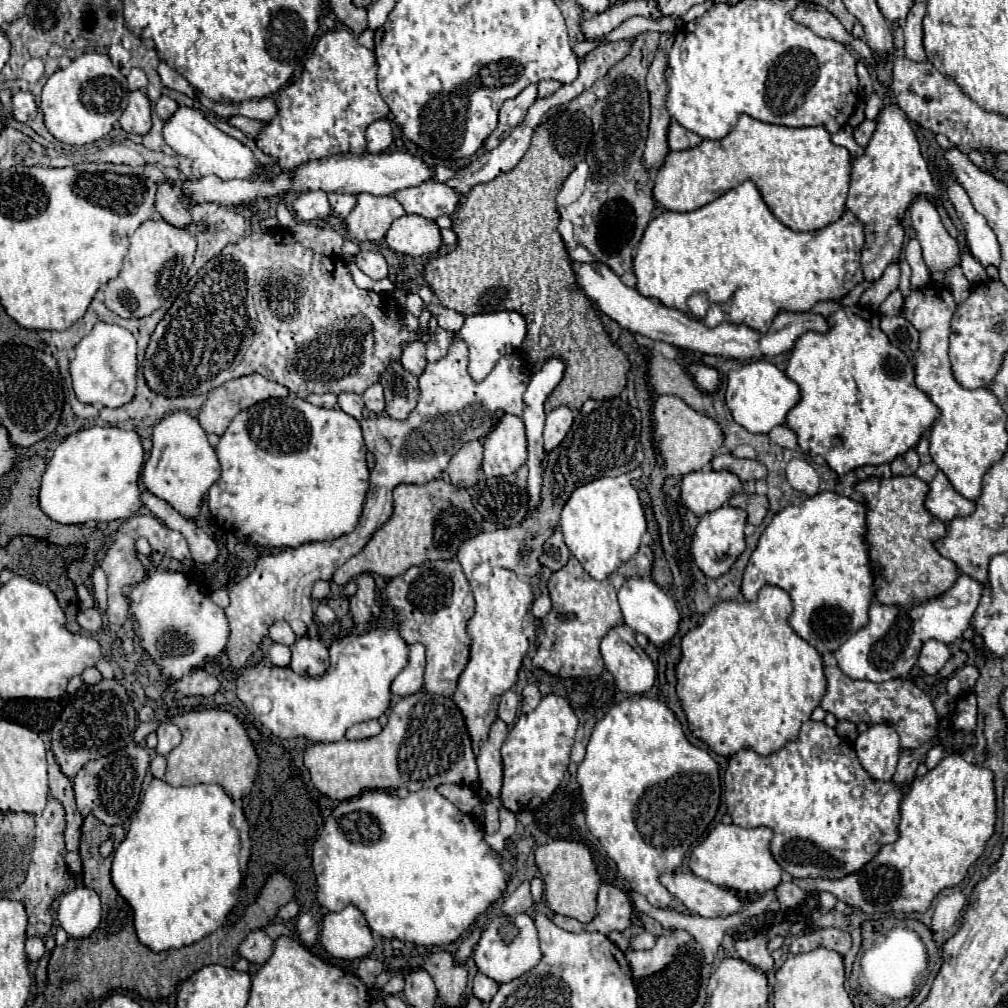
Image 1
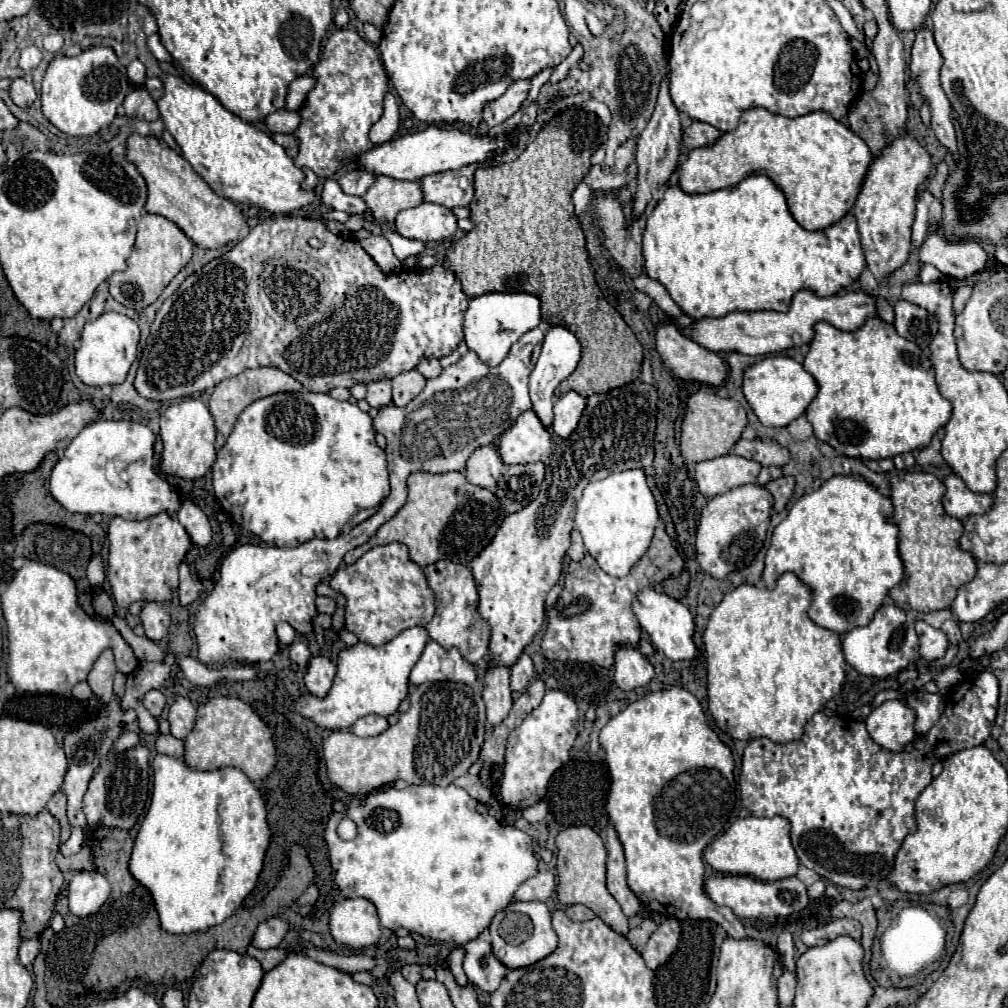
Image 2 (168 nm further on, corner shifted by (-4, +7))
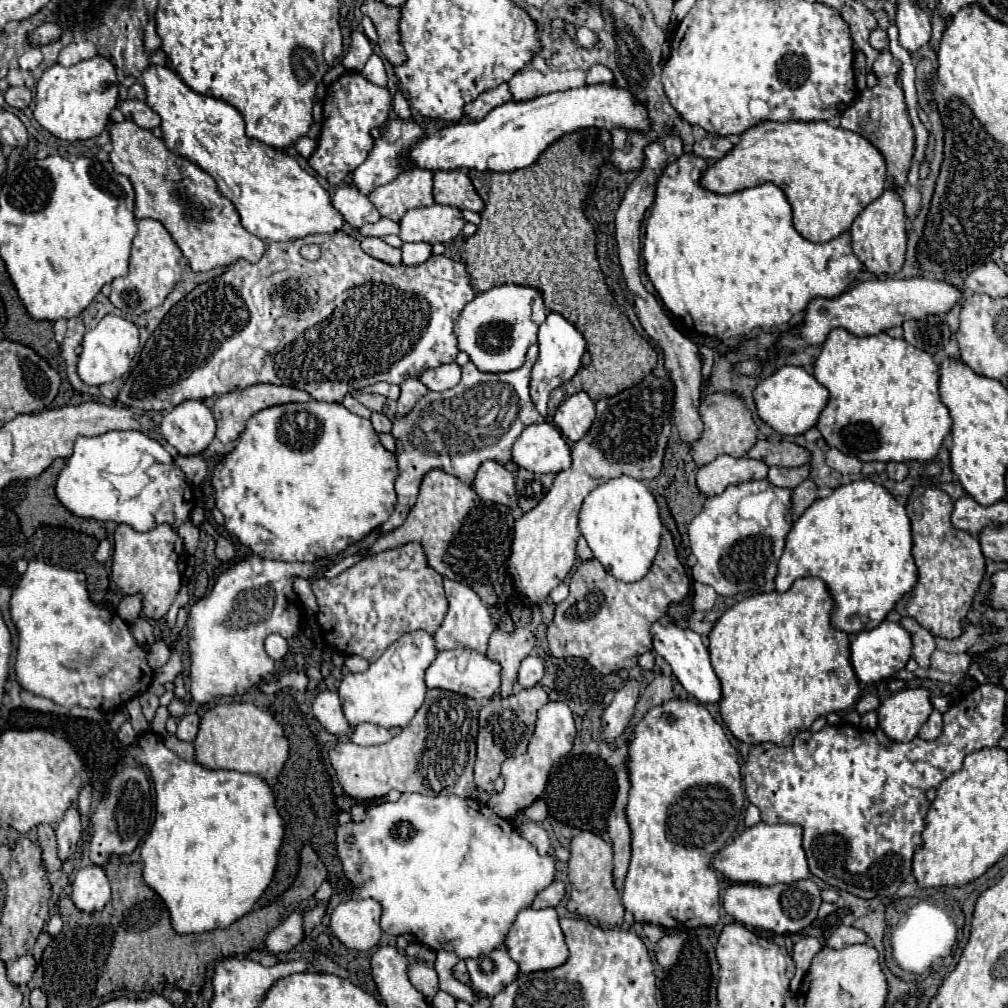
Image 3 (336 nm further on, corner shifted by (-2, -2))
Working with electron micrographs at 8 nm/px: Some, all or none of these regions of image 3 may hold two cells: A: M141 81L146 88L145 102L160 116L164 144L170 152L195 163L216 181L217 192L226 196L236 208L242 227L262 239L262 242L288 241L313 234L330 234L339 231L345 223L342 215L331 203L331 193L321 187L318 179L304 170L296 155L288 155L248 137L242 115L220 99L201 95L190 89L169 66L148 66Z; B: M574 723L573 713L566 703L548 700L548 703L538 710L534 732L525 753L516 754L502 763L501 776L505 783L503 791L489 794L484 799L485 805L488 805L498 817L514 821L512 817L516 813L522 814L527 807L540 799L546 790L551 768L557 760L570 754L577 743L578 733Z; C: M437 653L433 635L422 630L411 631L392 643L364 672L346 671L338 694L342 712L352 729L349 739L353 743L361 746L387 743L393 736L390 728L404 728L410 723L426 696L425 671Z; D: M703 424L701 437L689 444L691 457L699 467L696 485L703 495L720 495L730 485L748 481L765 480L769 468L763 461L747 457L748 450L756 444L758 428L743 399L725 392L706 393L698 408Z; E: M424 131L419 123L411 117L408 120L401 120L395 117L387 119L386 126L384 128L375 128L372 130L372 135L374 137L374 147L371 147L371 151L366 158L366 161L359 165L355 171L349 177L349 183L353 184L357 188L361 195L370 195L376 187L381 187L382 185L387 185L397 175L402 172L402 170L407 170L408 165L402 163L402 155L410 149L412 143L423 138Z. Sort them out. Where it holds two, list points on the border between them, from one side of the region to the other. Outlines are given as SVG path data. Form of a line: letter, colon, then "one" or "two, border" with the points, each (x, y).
A: one
B: one
C: two, border (351, 728), (360, 722), (373, 722), (384, 726), (388, 730)
D: two, border (746, 456), (737, 457), (729, 454), (719, 454), (699, 468)
E: one

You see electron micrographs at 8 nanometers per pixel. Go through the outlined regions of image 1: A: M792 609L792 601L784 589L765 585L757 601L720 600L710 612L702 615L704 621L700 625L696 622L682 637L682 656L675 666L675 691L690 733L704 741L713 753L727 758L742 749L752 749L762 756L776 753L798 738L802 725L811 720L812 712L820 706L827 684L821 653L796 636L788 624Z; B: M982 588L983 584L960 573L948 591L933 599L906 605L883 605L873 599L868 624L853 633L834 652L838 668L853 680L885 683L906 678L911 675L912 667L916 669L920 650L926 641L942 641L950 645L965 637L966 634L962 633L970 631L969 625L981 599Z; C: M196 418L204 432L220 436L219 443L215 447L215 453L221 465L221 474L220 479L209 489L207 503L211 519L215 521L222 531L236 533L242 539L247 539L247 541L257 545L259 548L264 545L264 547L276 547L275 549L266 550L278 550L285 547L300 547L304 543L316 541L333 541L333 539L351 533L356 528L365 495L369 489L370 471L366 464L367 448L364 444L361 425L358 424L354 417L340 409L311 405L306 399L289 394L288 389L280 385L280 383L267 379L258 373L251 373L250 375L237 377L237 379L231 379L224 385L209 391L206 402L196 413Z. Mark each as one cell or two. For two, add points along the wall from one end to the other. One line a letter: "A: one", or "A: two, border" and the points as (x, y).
A: one
B: one
C: two, border (288, 394), (281, 397), (272, 396), (259, 400), (243, 409), (227, 425), (221, 436)

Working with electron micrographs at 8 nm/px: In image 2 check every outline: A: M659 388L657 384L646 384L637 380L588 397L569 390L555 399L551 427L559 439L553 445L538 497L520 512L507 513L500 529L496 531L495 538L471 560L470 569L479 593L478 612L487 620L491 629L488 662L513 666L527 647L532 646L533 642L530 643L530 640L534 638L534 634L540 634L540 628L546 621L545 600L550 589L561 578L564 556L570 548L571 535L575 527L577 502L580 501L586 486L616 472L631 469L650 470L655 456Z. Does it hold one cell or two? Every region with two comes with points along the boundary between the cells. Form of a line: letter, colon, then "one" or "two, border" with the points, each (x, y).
A: two, border (587, 397), (577, 425), (567, 437), (559, 439)

